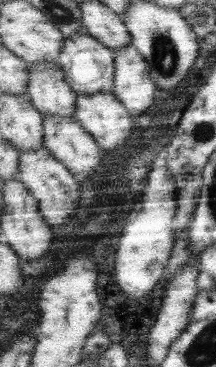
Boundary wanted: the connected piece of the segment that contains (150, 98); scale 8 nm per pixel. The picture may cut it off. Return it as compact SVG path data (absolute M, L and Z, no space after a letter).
M132 44L127 48L119 48L117 53L117 78L115 83L115 95L129 108L133 116L138 114L150 114L148 110L156 104L156 92L159 86L151 77L149 62L146 57Z

